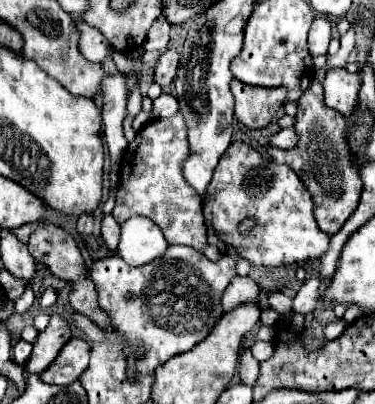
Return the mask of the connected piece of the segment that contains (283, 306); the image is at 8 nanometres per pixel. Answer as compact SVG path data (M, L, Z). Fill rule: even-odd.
M280 291L270 293L270 295L268 295L268 301L270 301L272 309L278 311L278 313L288 313L288 311L290 311L290 305L292 305L292 299L286 297L286 295L280 293Z

